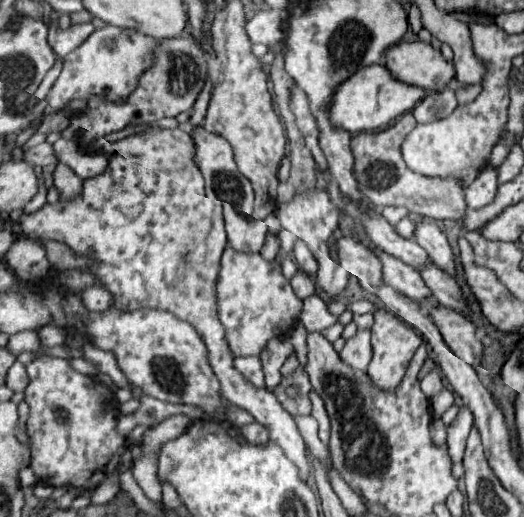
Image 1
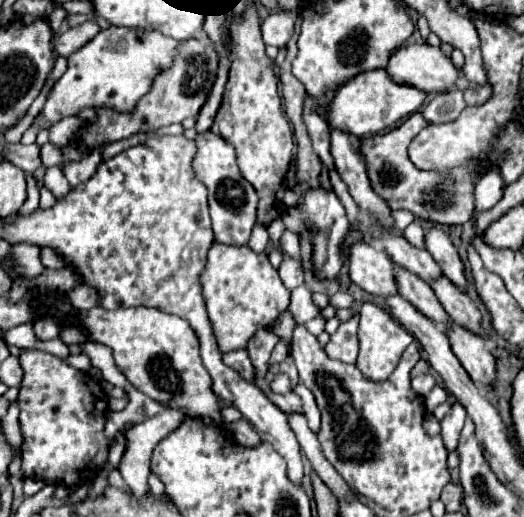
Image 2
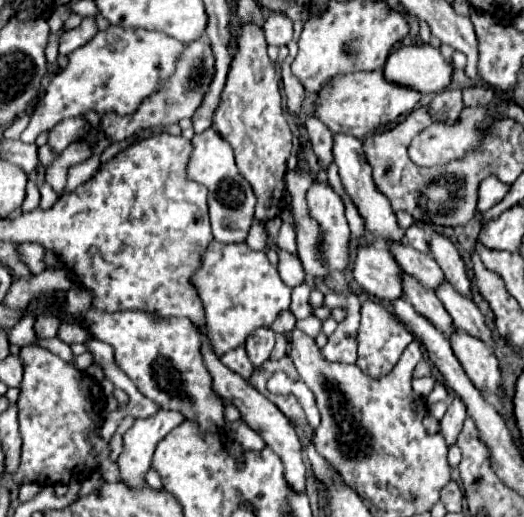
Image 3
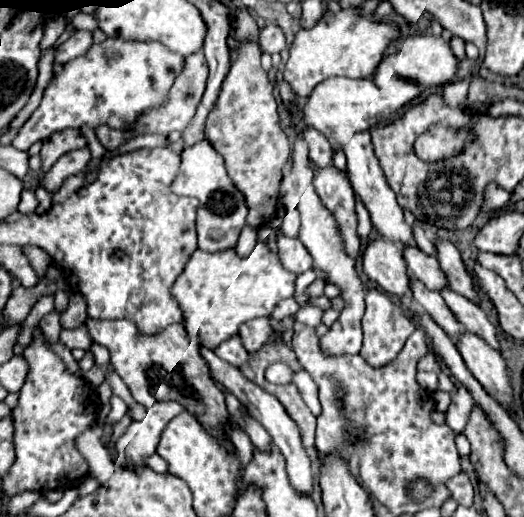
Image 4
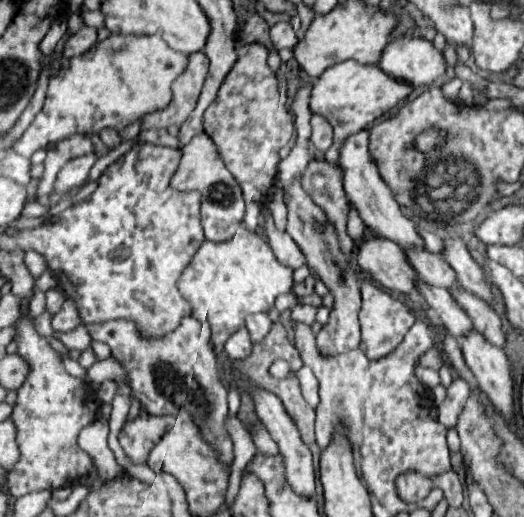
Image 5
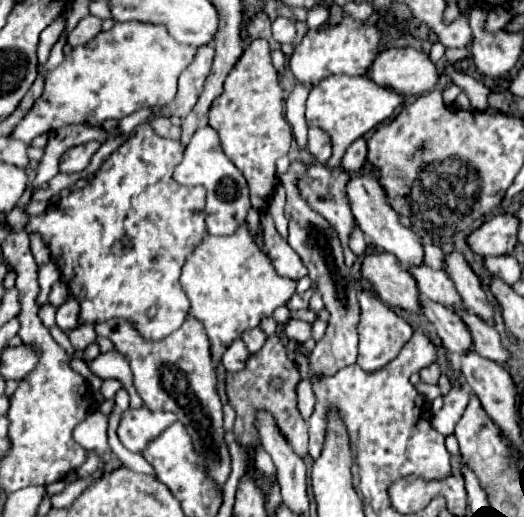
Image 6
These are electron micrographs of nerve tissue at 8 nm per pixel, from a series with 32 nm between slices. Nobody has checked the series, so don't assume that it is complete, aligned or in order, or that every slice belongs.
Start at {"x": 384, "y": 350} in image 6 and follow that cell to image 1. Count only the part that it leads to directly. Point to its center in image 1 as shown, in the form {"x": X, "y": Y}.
{"x": 394, "y": 345}

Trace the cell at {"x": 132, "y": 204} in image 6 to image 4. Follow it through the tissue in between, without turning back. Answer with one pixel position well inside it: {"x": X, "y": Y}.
{"x": 120, "y": 248}

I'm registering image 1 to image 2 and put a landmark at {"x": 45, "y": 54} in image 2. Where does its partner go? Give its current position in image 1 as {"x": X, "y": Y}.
{"x": 43, "y": 52}

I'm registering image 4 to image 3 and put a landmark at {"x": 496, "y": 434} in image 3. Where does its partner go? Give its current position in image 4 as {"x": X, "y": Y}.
{"x": 504, "y": 427}

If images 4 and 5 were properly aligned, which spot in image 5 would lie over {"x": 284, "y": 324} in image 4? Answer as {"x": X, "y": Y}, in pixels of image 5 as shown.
{"x": 286, "y": 320}

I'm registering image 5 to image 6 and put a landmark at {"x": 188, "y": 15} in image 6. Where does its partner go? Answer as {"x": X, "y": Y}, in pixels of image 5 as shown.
{"x": 183, "y": 24}

